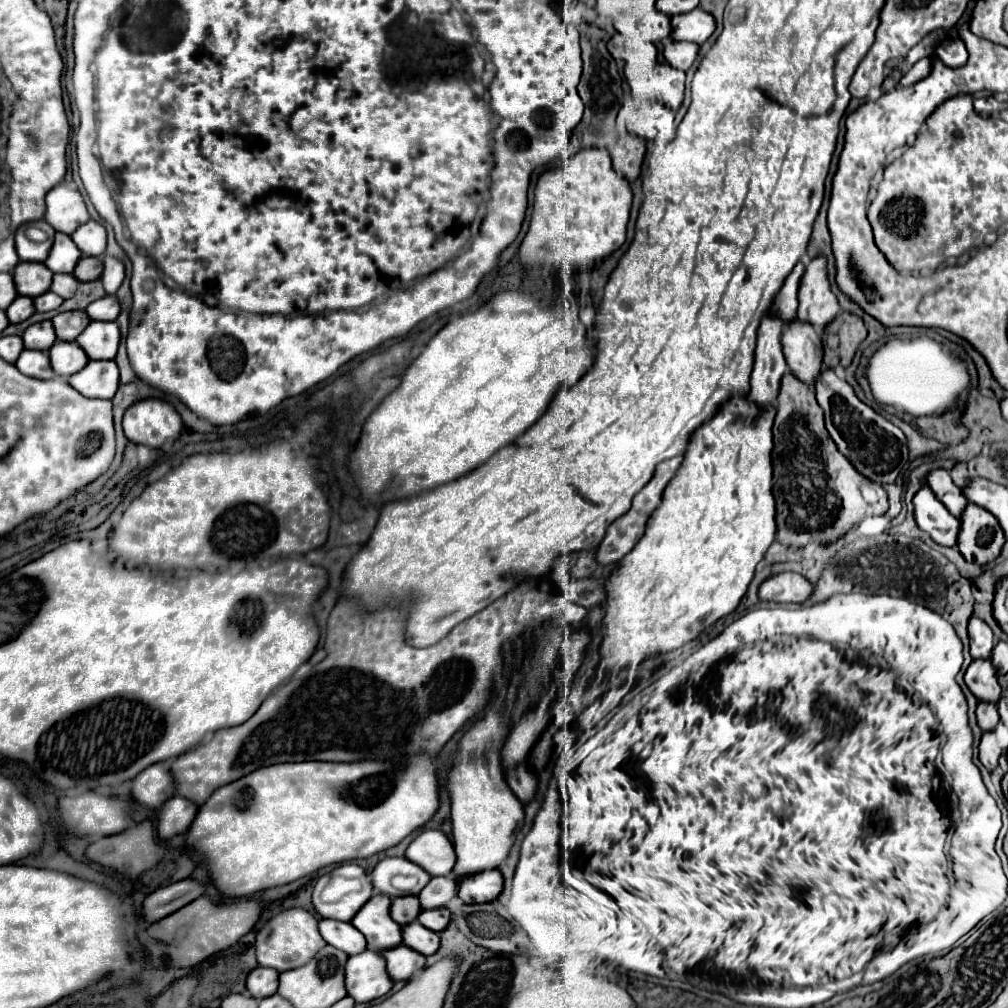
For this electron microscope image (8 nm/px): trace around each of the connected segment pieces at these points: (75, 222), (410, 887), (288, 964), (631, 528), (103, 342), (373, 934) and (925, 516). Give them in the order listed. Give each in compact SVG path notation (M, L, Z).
M57 185L47 193L45 221L61 233L71 235L79 225L89 219L85 201L77 189Z
M385 857L371 873L373 889L389 897L417 895L431 881L429 873L405 857Z
M295 907L295 909L281 911L257 931L255 949L257 949L257 961L261 967L273 967L281 973L281 971L289 971L289 969L297 969L305 965L325 945L327 943L323 941L317 929L317 919L309 911Z
M673 457L673 459L669 459L669 461L663 461L663 465L659 465L659 469L655 469L655 475L653 475L651 481L643 487L643 491L635 495L631 509L629 509L625 515L617 517L617 519L607 527L607 533L605 533L605 537L603 537L603 541L601 541L599 549L597 549L597 563L599 563L599 565L611 565L611 563L619 561L619 559L625 557L625 555L631 551L631 547L641 539L641 535L643 535L643 531L645 531L647 519L649 519L651 513L661 505L663 491L665 491L665 487L669 485L669 481L675 477L675 473L677 473L681 461L683 461L683 457Z
M91 321L77 337L89 359L115 359L121 333L117 321Z
M375 895L359 909L359 913L351 921L365 935L369 949L385 951L401 945L401 925L395 925L395 921L391 921L389 907L389 897Z
M925 485L919 489L919 493L913 499L915 503L915 519L919 529L927 531L929 537L943 545L943 547L955 547L959 537L959 519L955 519L941 501L937 501L935 493Z

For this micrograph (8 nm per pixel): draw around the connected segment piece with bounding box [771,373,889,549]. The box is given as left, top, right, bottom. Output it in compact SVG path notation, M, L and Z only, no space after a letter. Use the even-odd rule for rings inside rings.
M785 373L781 381L781 391L777 397L777 415L773 423L773 497L777 503L777 543L787 549L801 549L809 543L835 543L847 531L851 531L859 521L869 515L885 515L889 509L887 493L879 483L867 481L855 467L837 453L835 443L831 441L825 425L823 425L823 409L815 399L815 389L811 385L803 385L791 373Z

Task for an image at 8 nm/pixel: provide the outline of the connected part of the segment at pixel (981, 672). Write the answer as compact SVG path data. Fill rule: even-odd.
M973 661L965 673L965 683L979 701L997 703L1001 699L1001 685L995 677L991 661Z

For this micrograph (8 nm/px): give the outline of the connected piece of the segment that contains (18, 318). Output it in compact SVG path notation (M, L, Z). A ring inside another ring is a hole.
M19 295L19 297L11 303L11 307L9 307L5 313L7 313L7 317L9 317L11 323L21 323L21 321L29 319L29 317L35 313L33 299Z

